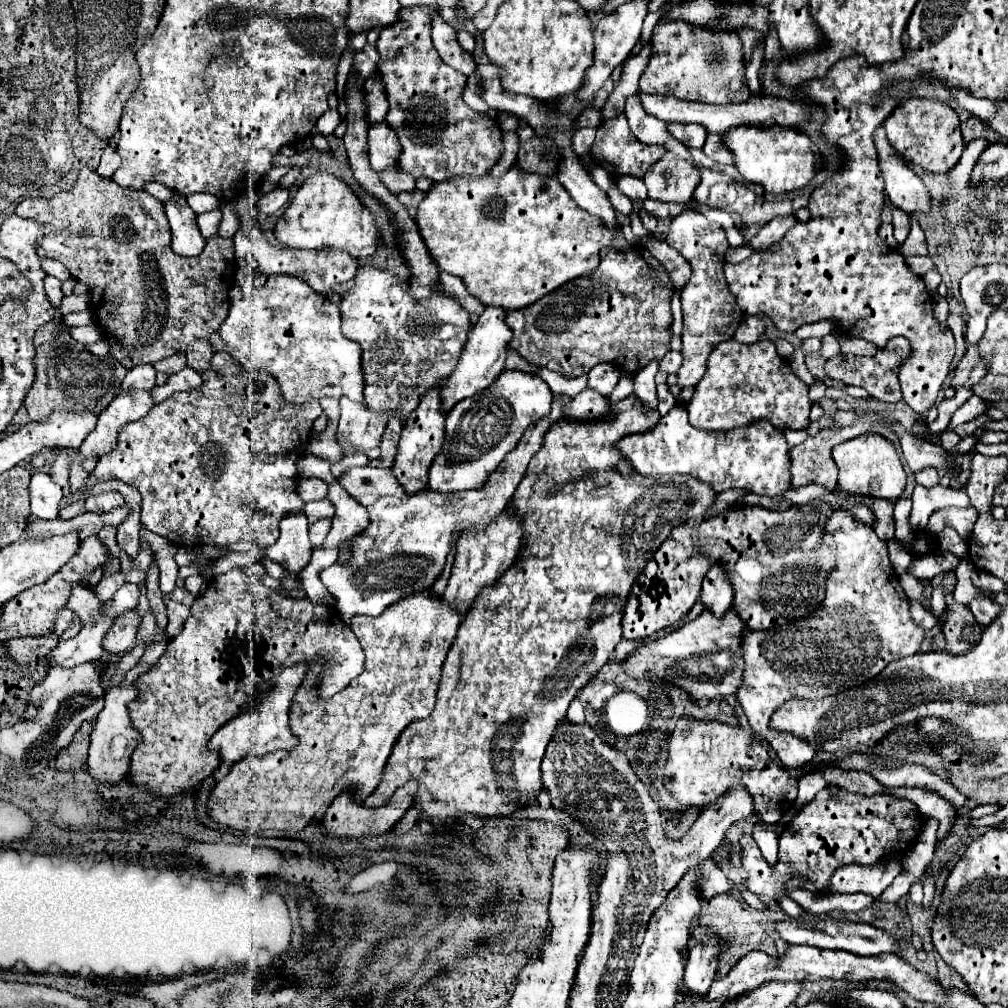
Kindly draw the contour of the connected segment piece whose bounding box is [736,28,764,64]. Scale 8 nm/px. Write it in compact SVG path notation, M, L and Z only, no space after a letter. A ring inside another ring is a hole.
M736 30L736 34L740 36L740 40L742 40L742 52L744 52L744 62L748 64L750 62L750 58L752 58L752 52L754 52L754 48L756 48L756 44L760 42L760 40L764 40L764 36L760 36L760 32L752 32L752 30Z

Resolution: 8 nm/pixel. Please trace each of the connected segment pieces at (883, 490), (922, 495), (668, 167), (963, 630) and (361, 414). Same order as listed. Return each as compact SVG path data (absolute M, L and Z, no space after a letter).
M866 432L866 434L852 438L852 440L842 442L832 450L832 458L834 458L836 466L840 468L838 486L846 492L886 498L886 500L892 500L892 502L898 500L900 494L904 492L906 472L902 468L900 456L898 456L894 444L880 434Z
M916 486L912 494L912 514L910 514L910 524L914 530L926 530L926 522L930 514L936 510L956 506L956 508L966 508L970 506L970 500L964 490L954 490L954 488L944 488L944 486Z
M666 152L644 176L648 198L658 202L686 204L700 182L700 170L686 160Z
M952 594L946 596L946 604L948 608L946 608L946 618L942 626L942 634L946 640L944 652L948 654L968 652L968 648L974 648L980 642L982 628L966 606L956 604L952 600Z
M340 398L342 416L338 422L338 444L346 454L350 448L368 450L380 444L380 438L388 424L388 412L372 412L364 402L356 404L348 398Z

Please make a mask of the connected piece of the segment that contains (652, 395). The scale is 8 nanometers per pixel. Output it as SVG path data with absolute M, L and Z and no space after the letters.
M650 360L648 366L644 366L636 376L634 376L634 392L636 396L646 402L646 406L656 408L656 372L658 372L658 360Z

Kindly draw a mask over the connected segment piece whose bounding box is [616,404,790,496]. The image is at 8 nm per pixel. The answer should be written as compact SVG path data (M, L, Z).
M676 404L658 424L656 428L640 434L630 434L624 436L616 444L622 454L632 462L632 466L642 474L642 476L652 476L660 478L666 474L690 474L696 476L698 480L708 482L716 492L724 492L728 488L748 488L754 494L764 494L764 496L780 496L786 488L790 488L790 448L782 432L776 432L772 424L766 420L758 420L756 424L748 424L748 428L734 428L732 432L704 432L694 428L688 422L688 410L684 404Z

